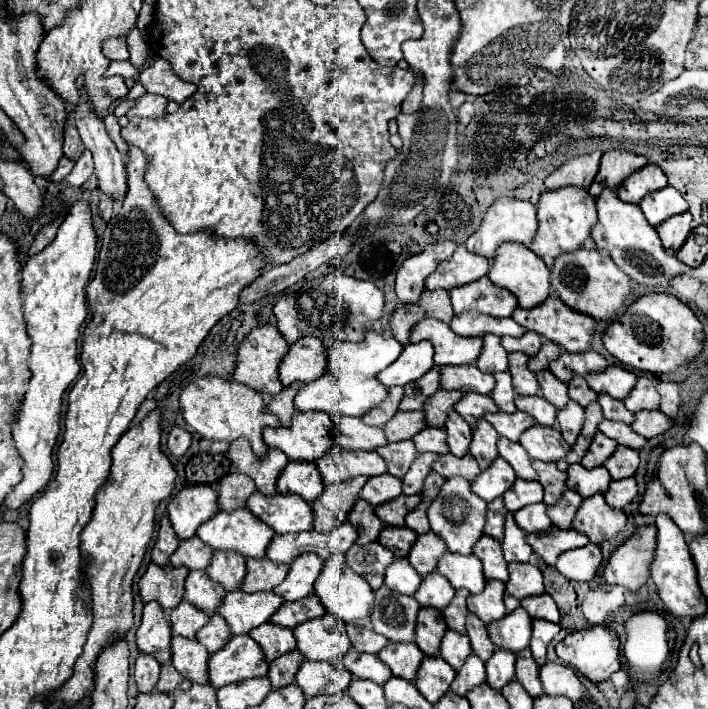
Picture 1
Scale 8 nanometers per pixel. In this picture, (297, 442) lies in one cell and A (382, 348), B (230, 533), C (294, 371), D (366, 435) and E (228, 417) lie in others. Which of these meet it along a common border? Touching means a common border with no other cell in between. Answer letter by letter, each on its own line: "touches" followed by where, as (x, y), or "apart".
A: touches (314, 410)
B: apart
C: apart
D: touches (333, 428)
E: touches (262, 433)

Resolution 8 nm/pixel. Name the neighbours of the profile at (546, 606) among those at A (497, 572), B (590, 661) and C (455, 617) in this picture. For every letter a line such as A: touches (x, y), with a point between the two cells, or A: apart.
A: apart
B: apart
C: apart

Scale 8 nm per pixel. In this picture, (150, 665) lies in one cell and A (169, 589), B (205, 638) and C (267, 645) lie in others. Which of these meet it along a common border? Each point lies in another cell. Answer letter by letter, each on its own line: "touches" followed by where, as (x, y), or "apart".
A: apart
B: apart
C: apart

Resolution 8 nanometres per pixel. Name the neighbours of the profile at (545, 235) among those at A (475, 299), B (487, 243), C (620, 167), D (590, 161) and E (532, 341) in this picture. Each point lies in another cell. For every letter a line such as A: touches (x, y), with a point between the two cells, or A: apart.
A: apart
B: touches (537, 225)
C: touches (590, 194)
D: touches (567, 185)
E: apart

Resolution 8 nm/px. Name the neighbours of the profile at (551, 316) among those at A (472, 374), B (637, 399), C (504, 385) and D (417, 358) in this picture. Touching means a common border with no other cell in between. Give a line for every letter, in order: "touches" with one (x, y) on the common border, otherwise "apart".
A: apart
B: apart
C: apart
D: apart

